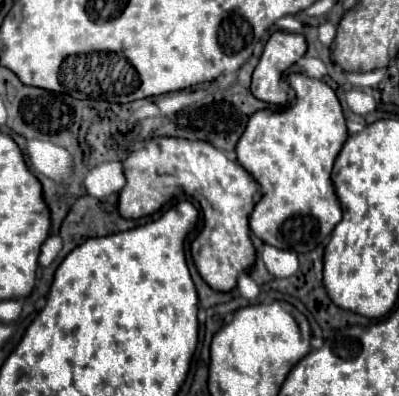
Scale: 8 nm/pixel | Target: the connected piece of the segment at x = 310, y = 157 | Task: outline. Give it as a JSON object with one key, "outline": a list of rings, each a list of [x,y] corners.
{"outline":[[[291,73],[286,81],[291,85],[289,103],[277,111],[271,109],[255,111],[249,117],[249,123],[235,151],[239,165],[247,169],[255,177],[255,181],[263,187],[263,197],[249,215],[251,233],[257,235],[263,243],[269,243],[277,249],[307,253],[313,251],[317,245],[321,245],[331,235],[333,227],[341,221],[341,207],[331,183],[331,169],[335,157],[339,155],[347,139],[347,127],[341,103],[327,83],[311,79],[305,73]]]}

